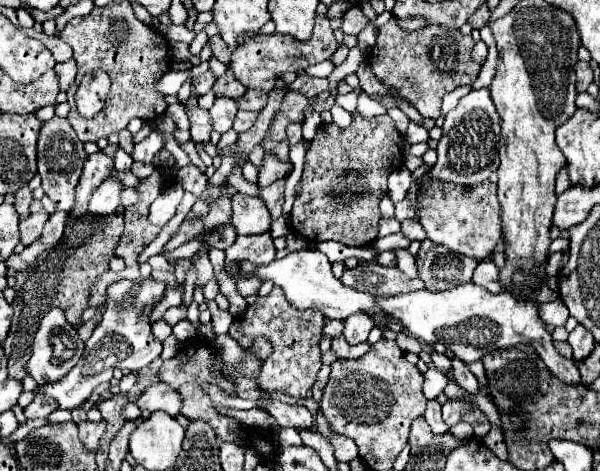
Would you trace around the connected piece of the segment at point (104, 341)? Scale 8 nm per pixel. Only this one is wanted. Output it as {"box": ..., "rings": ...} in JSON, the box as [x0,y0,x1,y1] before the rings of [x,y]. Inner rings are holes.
{"box":[18,278,163,410],"rings":[[[151,278],[131,280],[131,282],[121,280],[109,286],[107,294],[109,294],[107,312],[103,314],[103,320],[99,322],[99,326],[93,330],[93,336],[85,342],[85,354],[81,356],[81,362],[77,362],[77,366],[57,384],[47,384],[45,388],[36,387],[32,392],[22,393],[18,400],[21,407],[24,408],[33,400],[36,391],[41,391],[53,396],[61,410],[73,410],[91,396],[91,390],[97,384],[109,382],[113,378],[115,366],[121,366],[121,370],[123,368],[141,370],[161,356],[163,346],[151,334],[149,312],[151,312],[151,304],[157,302],[157,298],[161,298],[163,286],[159,282],[153,282]],[[141,308],[145,308],[145,316],[137,318],[137,312]]]}

